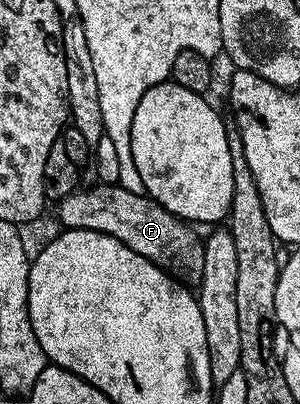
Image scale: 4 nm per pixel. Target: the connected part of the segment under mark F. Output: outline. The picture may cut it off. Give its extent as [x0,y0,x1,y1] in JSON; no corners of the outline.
[59,184,204,283]

